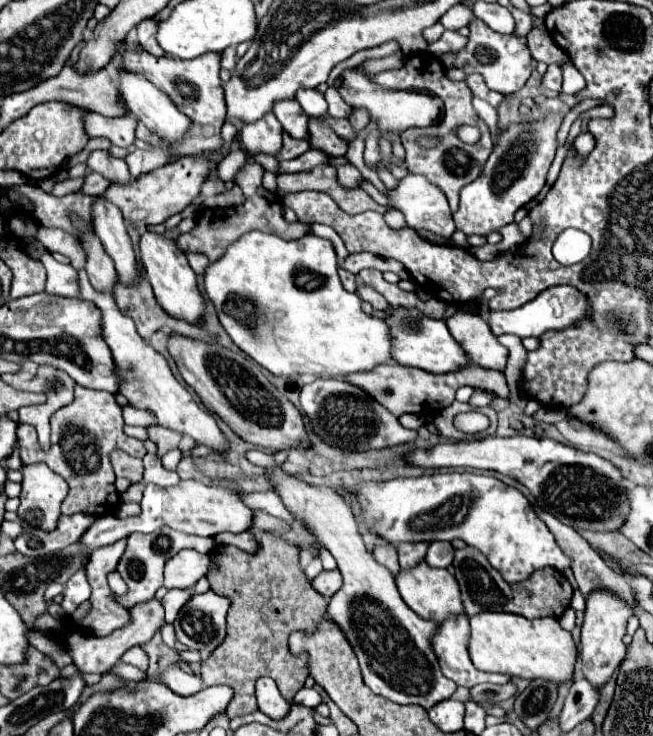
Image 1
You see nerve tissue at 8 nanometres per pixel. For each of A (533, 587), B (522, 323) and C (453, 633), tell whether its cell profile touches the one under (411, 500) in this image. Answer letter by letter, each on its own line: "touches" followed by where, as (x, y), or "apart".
A: touches (502, 576)
B: apart
C: apart

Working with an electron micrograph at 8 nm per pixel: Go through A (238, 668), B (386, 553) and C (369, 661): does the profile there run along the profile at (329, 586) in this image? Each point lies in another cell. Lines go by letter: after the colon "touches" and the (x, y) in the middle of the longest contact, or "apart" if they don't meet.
A: touches (317, 591)
B: apart
C: touches (340, 586)

